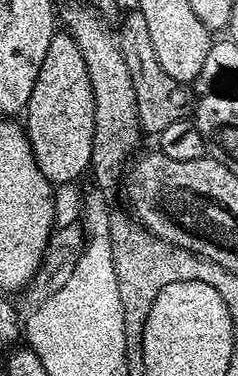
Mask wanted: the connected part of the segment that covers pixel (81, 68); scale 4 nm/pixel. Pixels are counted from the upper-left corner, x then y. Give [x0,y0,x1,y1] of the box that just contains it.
[22,32,94,183]

